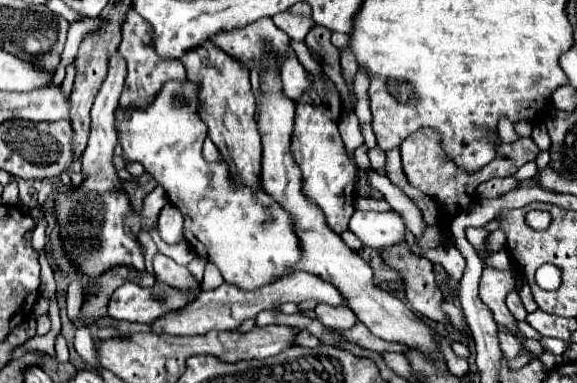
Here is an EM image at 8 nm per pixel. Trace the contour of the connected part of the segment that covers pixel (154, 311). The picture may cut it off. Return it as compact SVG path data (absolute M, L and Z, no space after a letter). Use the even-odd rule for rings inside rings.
M127 282L111 294L111 300L107 304L107 314L119 320L151 324L159 316L183 308L193 298L195 296L175 292L165 284L155 284L149 290L149 288L139 288L135 282Z

